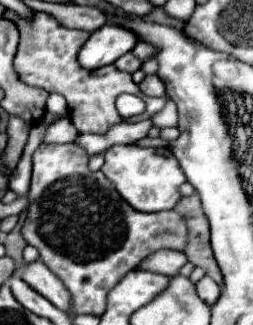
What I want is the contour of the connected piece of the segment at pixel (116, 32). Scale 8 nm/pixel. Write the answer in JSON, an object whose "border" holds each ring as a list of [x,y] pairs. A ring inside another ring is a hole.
{"border":[[[107,23],[99,31],[95,31],[87,39],[87,43],[81,47],[79,63],[87,69],[97,69],[97,67],[103,67],[103,65],[111,65],[121,55],[133,51],[137,41],[139,41],[139,37],[133,31],[129,31],[121,25]]]}

